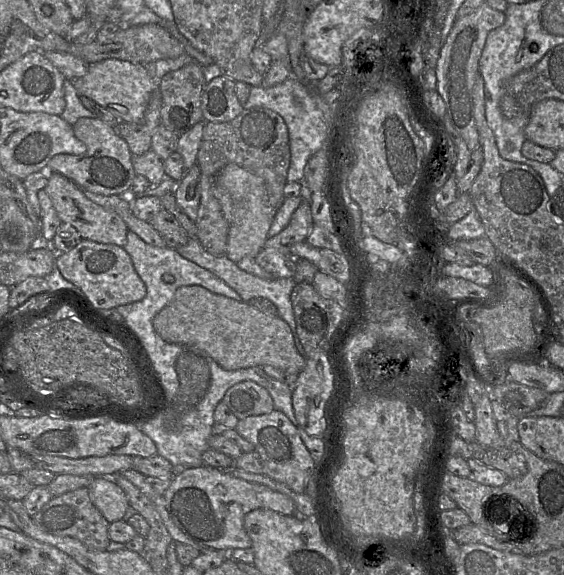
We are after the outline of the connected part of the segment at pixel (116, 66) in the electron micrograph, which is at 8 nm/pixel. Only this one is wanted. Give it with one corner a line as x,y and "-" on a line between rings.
105,59
88,65
87,72
73,81
79,96
86,96
111,111
120,121
137,123
144,117
150,96
158,82
142,64
118,59

